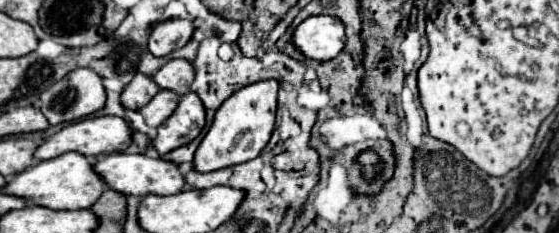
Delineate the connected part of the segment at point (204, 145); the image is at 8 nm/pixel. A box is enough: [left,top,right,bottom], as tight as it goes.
[193,80,279,172]

